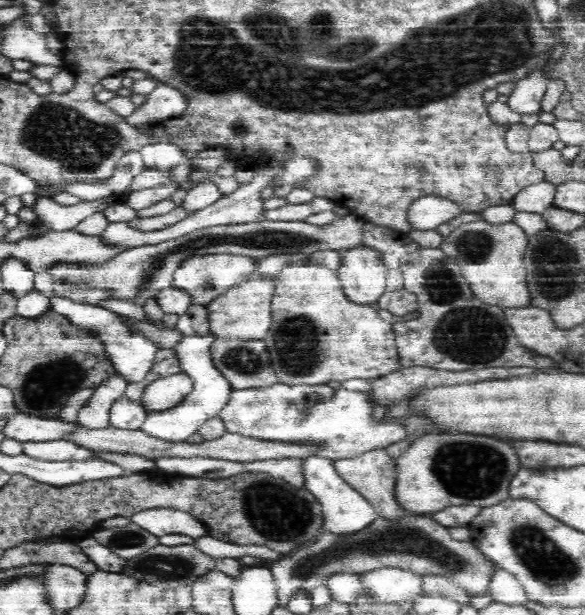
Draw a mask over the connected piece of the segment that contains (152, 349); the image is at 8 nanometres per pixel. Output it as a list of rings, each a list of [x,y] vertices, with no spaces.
[[[50,297],[52,308],[56,314],[61,314],[76,328],[85,330],[102,345],[103,351],[110,356],[111,367],[124,385],[130,382],[142,382],[146,374],[150,372],[154,365],[155,352],[159,349],[149,340],[133,332],[131,328],[123,325],[121,318],[109,309],[88,304],[74,304],[69,300]]]

